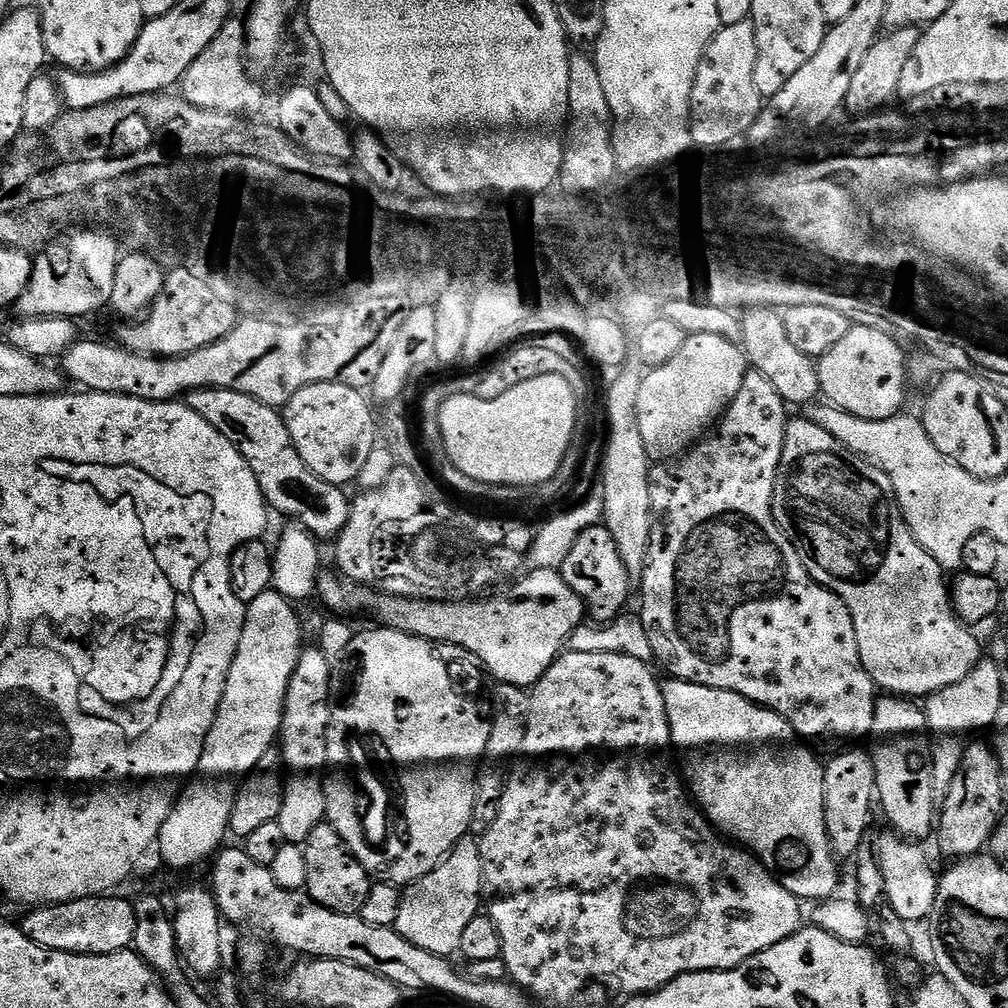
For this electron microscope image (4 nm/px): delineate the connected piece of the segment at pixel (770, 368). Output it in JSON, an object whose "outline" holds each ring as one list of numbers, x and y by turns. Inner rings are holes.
{"outline":[[747,309,741,317,741,343,749,365,766,374,787,405,811,405,820,393,815,361,791,345,783,317,773,309]]}

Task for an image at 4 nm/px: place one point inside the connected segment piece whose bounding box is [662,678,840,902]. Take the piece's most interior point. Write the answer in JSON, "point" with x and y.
{"point":[752,783]}

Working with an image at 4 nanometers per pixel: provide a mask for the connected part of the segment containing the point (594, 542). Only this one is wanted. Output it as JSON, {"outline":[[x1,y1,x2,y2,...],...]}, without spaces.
{"outline":[[602,526,588,528,574,542,574,550,566,554,566,562,562,569,566,582,583,600,587,615,596,622,615,620,625,611,628,604,628,587,630,581,626,566,622,566,622,558,618,558,618,545,610,530]]}

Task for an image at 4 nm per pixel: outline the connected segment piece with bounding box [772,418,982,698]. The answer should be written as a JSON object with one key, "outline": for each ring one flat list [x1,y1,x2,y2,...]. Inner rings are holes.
{"outline":[[792,418,788,421,782,462,776,471,772,513,777,526,784,531,786,538,794,545,796,551,804,557,804,565,808,573,823,588,829,588,833,594,843,598,846,610,850,610,850,618,854,618,854,635,858,637,858,654,862,658,862,666,866,674,870,674,870,678,876,683,881,693,905,698,920,698,916,696,927,698,946,686,954,686,954,682,962,682,962,678,966,678,966,674,974,670,974,666,982,659,981,641,973,636,973,629,969,625,963,624,956,617,956,612,952,608,950,584,946,579,945,570,942,566,938,566,938,562,934,562,934,558,930,558,930,554,926,554,926,550,922,550,922,546,918,546,914,534,910,534,904,515,901,514,896,504,894,486,890,478,878,466,874,466,866,458,856,456,846,446,842,446,838,438,834,438,832,434,826,434,826,430,822,430,822,426,818,426,811,418,804,418,804,420]]}

